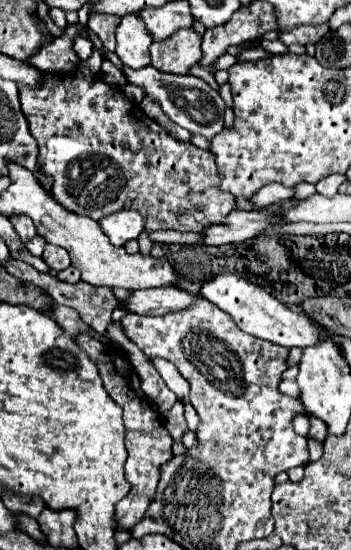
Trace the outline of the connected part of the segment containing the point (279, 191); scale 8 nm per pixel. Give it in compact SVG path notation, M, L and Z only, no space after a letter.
M268 183L264 189L256 191L256 195L250 197L250 203L254 207L268 207L272 203L278 203L294 196L292 188L284 187L282 183Z

